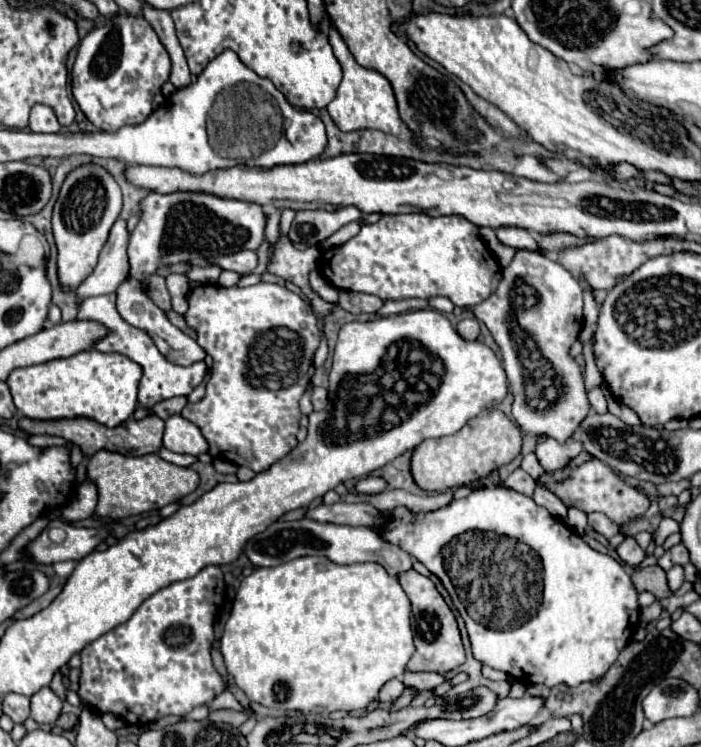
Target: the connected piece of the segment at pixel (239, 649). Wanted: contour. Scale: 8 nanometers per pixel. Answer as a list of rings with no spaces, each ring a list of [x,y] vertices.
[[[298,557],[294,561],[276,565],[276,567],[258,567],[252,575],[248,575],[234,599],[230,617],[224,627],[224,635],[220,639],[220,653],[226,663],[226,671],[234,677],[236,685],[246,693],[246,697],[254,703],[268,705],[268,707],[284,707],[284,709],[298,709],[304,713],[316,713],[324,709],[326,713],[332,711],[352,711],[368,707],[376,697],[382,685],[396,675],[404,675],[410,657],[414,655],[412,643],[412,629],[410,629],[410,601],[400,587],[396,577],[390,577],[382,565],[378,563],[354,563],[354,565],[336,565],[326,557]]]

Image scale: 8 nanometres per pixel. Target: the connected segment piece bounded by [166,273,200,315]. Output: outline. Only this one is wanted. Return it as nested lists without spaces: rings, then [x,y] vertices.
[[[174,273],[174,275],[168,275],[168,277],[166,277],[166,287],[168,287],[170,297],[172,297],[172,309],[174,309],[176,313],[180,313],[180,315],[186,313],[186,309],[188,309],[188,299],[190,299],[190,289],[194,289],[196,285],[200,285],[200,283],[192,281],[192,279],[188,279],[186,275],[180,275],[180,273]]]

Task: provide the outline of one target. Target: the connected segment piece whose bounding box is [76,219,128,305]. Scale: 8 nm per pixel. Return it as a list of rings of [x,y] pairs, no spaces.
[[[118,219],[110,231],[110,237],[108,237],[102,253],[100,253],[98,265],[76,289],[78,305],[86,297],[114,293],[118,289],[118,285],[128,277],[128,273],[126,273],[126,265],[128,265],[126,263],[126,245],[128,245],[126,221]]]

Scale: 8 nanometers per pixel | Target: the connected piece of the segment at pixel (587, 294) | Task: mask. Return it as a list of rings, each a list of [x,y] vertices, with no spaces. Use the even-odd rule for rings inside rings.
[[[584,291],[584,321],[588,325],[596,325],[598,319],[598,305],[592,299],[592,291]]]

